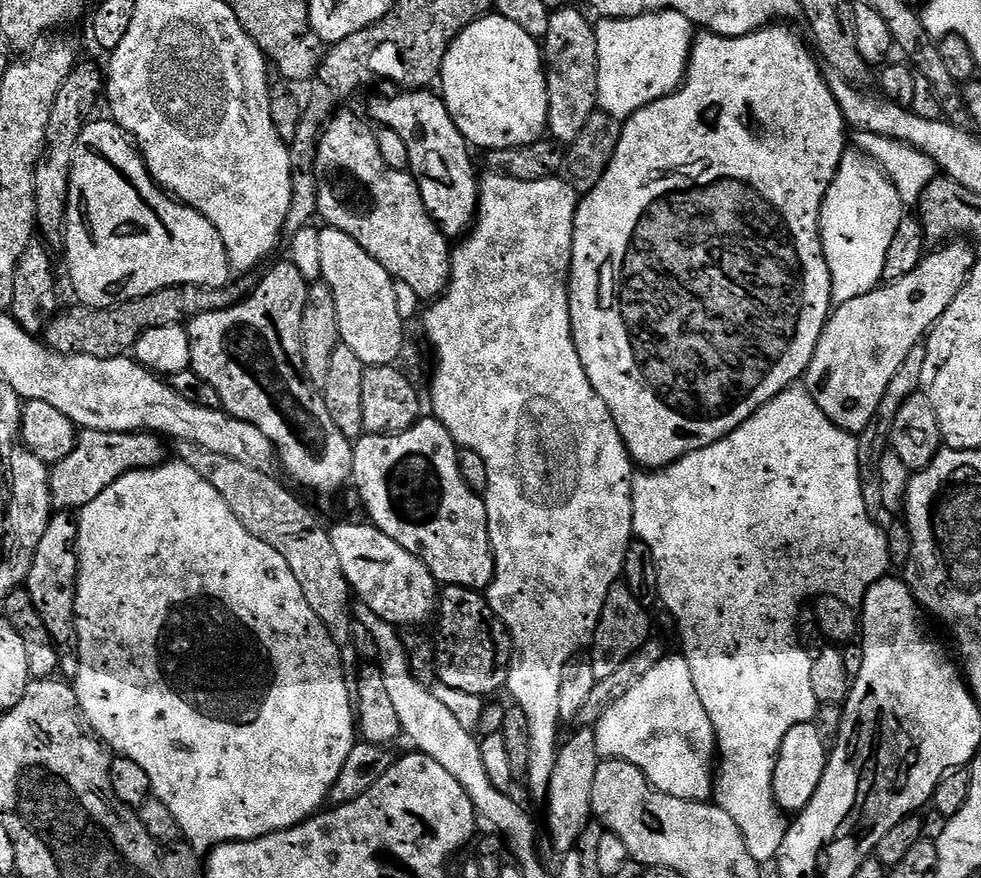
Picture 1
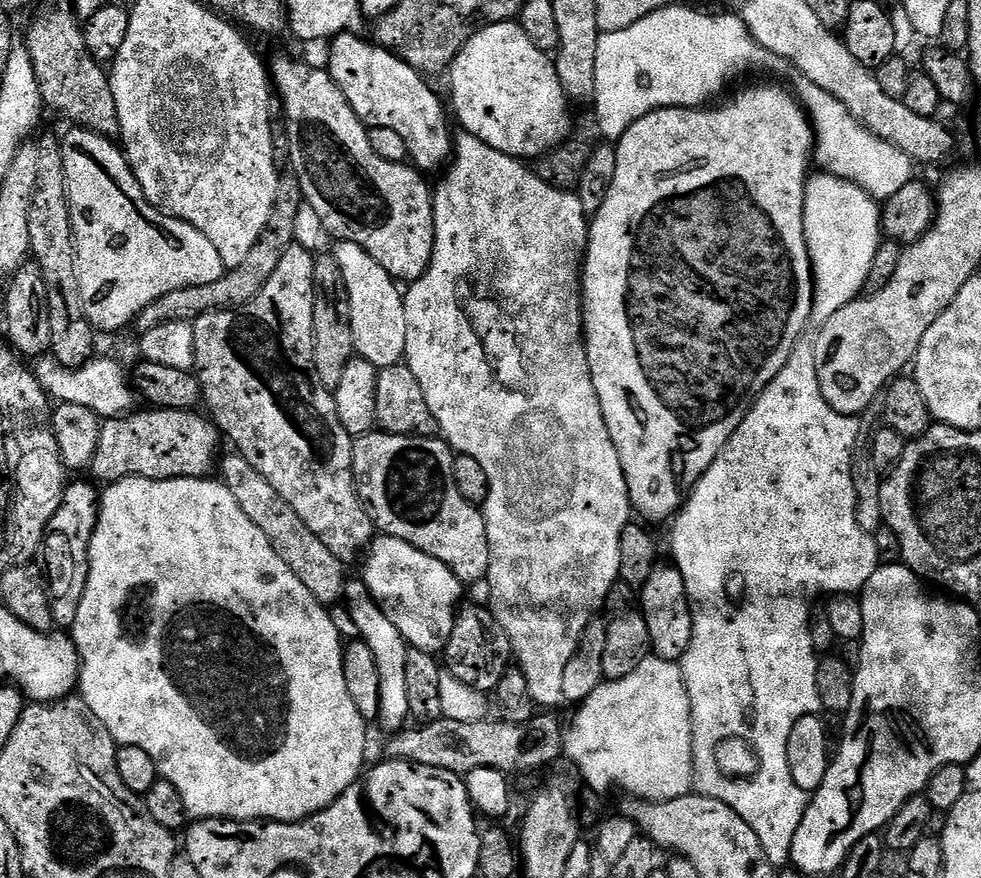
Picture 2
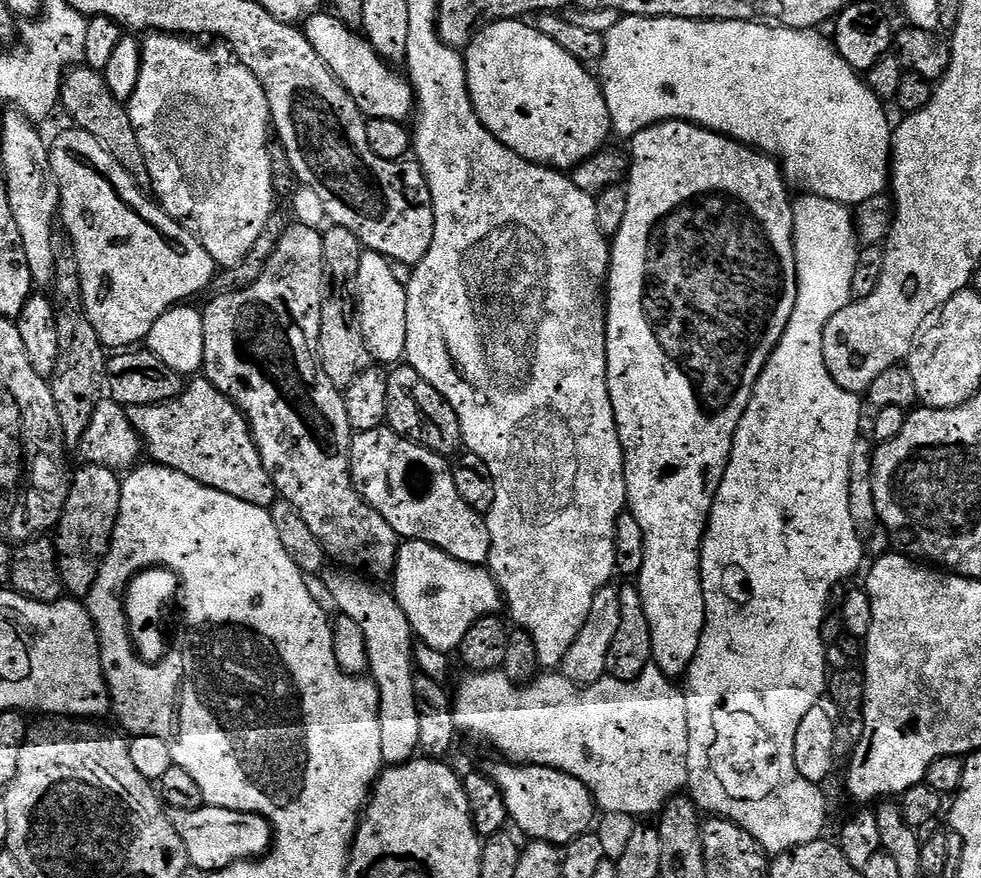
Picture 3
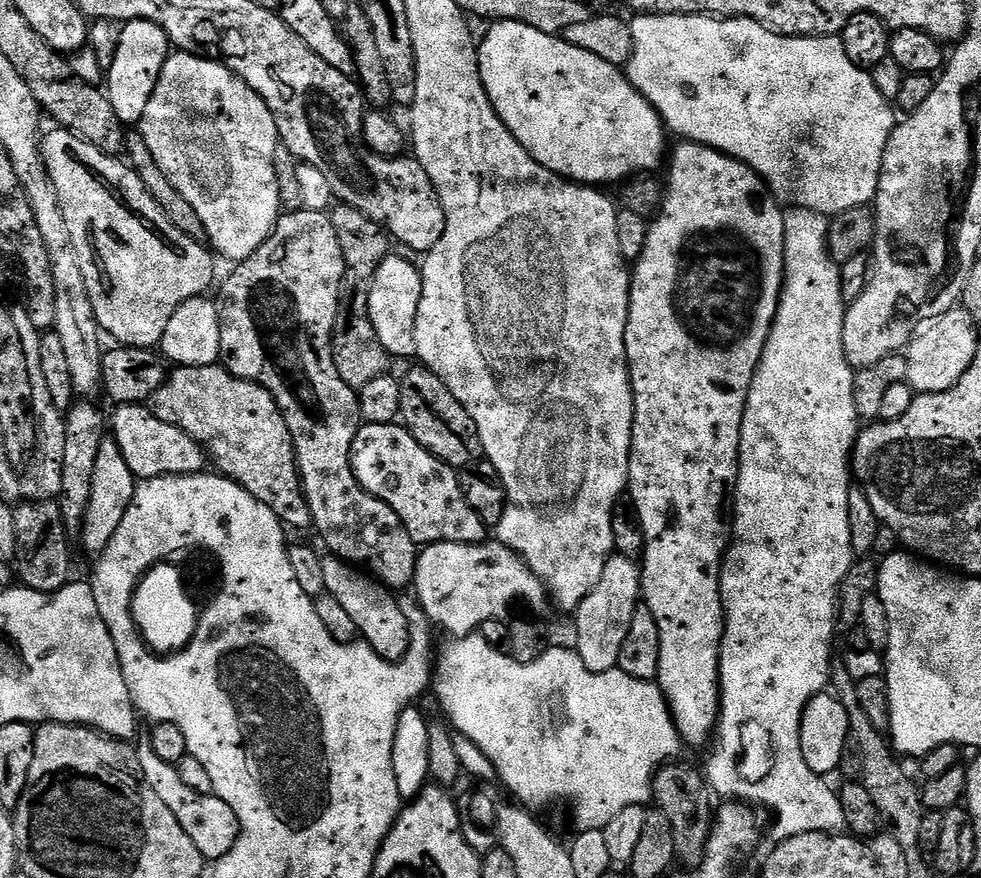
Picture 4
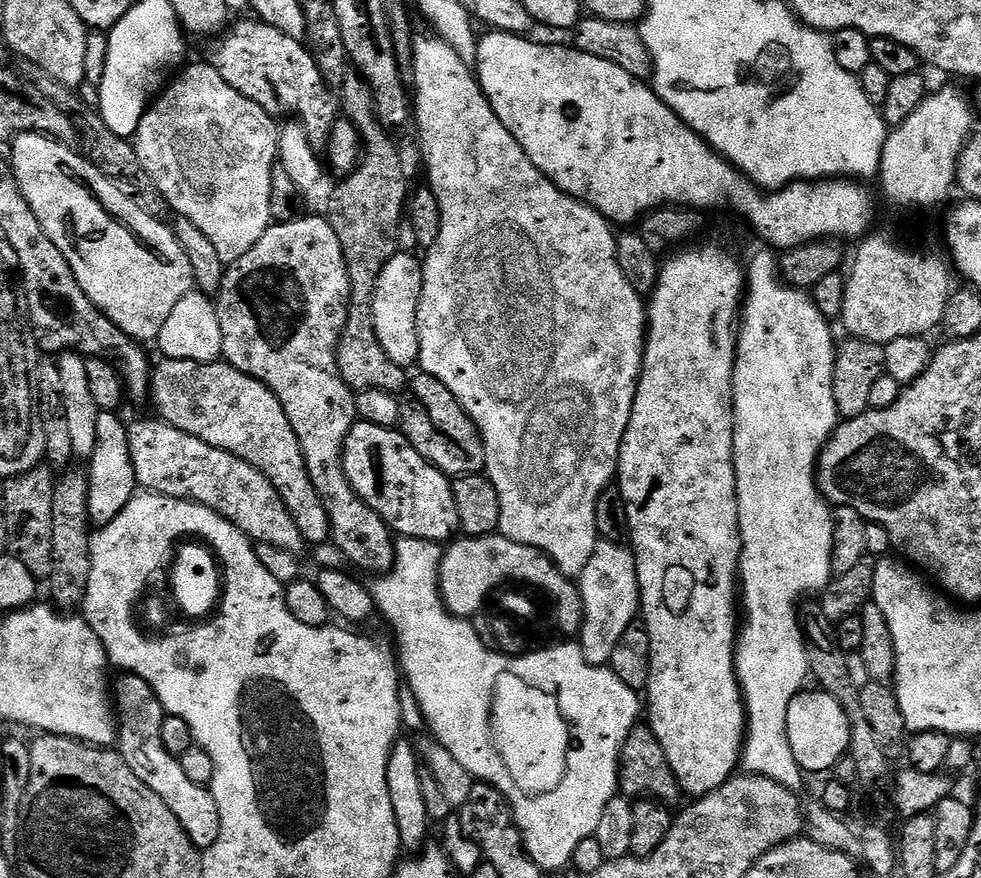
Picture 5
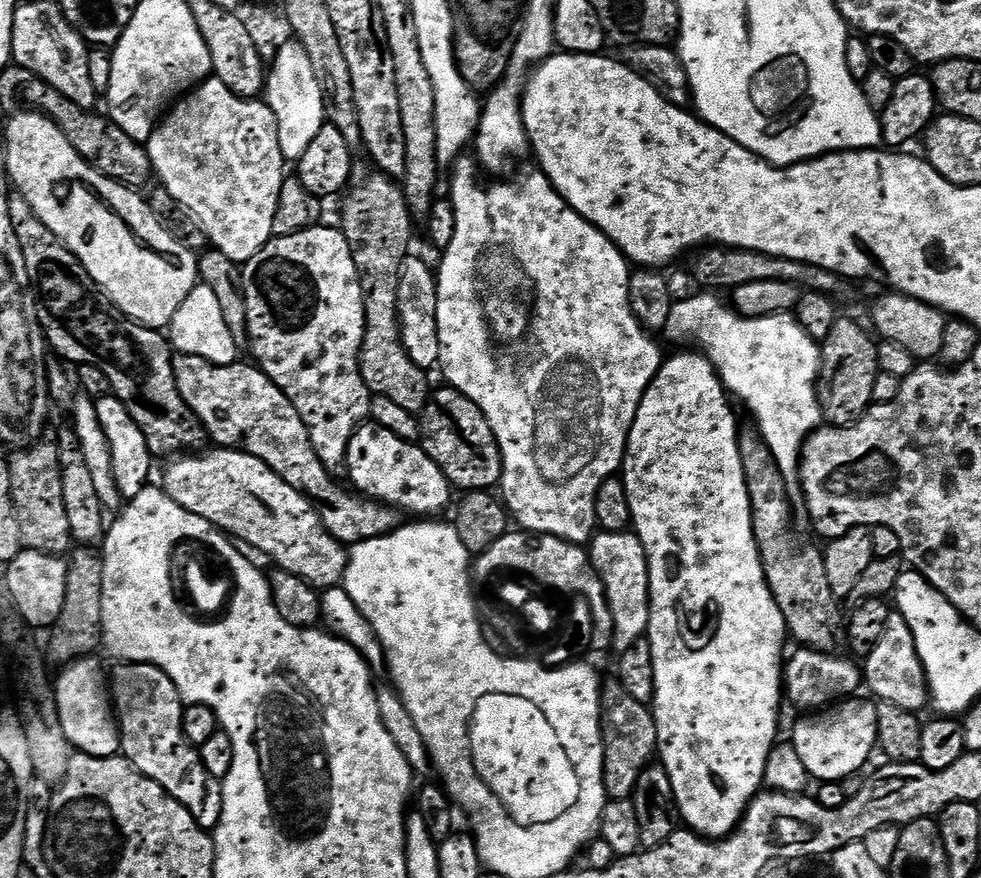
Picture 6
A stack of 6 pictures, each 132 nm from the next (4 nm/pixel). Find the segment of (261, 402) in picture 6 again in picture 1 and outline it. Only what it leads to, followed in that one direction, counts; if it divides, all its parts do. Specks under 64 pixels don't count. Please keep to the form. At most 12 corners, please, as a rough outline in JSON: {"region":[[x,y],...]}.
{"region":[[83,429],[50,468],[56,510],[85,508],[128,472],[165,463],[146,431]]}

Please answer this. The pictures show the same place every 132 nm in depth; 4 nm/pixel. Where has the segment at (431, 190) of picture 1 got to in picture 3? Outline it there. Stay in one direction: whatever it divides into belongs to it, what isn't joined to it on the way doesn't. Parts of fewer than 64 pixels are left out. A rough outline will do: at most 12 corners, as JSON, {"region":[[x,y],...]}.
{"region":[[331,11],[302,31],[368,120],[407,121],[407,75]]}

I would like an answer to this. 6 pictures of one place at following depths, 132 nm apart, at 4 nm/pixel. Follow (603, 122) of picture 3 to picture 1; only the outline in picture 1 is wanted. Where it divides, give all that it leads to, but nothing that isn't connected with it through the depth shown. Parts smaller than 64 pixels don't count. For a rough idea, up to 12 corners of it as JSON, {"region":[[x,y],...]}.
{"region":[[489,14],[450,46],[442,99],[473,149],[548,127],[541,45]]}

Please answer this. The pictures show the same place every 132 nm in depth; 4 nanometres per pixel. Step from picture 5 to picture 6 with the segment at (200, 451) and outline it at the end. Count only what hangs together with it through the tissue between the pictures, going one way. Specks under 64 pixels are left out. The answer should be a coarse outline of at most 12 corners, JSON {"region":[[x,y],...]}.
{"region":[[250,453],[171,461],[182,510],[317,590],[348,552],[315,504]]}

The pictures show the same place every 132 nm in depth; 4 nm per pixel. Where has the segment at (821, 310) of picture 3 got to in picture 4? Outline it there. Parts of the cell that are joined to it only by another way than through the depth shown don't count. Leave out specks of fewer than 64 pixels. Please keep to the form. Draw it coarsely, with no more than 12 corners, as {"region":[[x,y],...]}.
{"region":[[784,212],[740,427],[702,775],[844,818],[800,745],[852,568],[829,217]]}

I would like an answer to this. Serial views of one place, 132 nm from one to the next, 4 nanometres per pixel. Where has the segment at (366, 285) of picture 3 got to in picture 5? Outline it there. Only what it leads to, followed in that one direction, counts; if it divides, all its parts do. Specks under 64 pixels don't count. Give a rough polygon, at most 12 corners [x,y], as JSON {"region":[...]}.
{"region":[[400,250],[376,280],[370,319],[394,362],[420,359],[423,263]]}

